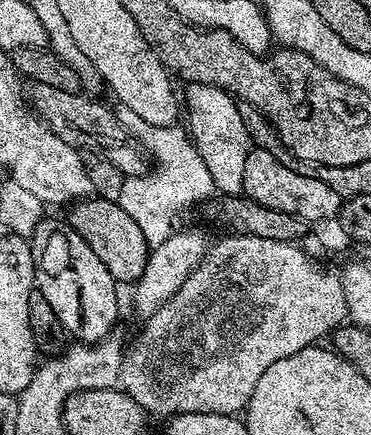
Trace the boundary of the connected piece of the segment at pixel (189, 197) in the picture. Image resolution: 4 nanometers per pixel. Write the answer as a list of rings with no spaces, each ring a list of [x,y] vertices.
[[[119,105],[116,113],[125,129],[137,139],[153,162],[152,169],[143,175],[124,178],[118,203],[136,220],[147,243],[154,247],[169,239],[180,226],[182,215],[193,204],[201,203],[211,193],[214,194],[216,188],[199,151],[182,126],[157,127],[145,122],[124,105]]]

